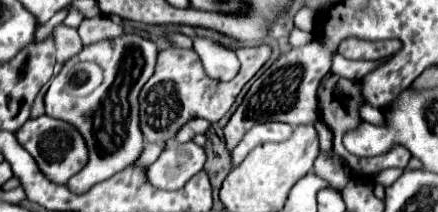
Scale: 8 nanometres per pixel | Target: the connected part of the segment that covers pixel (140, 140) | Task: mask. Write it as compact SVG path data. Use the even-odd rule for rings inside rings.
M124 34L116 40L104 40L86 46L82 52L78 52L74 58L66 62L58 76L52 78L50 88L44 96L46 114L50 118L72 124L82 134L88 146L88 164L78 174L74 174L66 184L74 194L88 192L88 188L92 188L94 184L128 168L142 154L146 142L138 120L138 94L154 72L156 54L158 48L154 42L144 40L136 34ZM82 60L94 60L104 72L104 82L90 96L76 98L64 92L64 78L68 68Z

